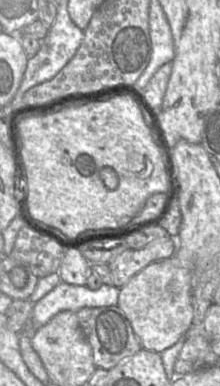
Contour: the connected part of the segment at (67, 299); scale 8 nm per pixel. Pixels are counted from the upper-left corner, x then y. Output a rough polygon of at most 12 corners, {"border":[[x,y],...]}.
{"border":[[61,282],[34,304],[32,336],[55,315],[116,306],[120,288]]}

